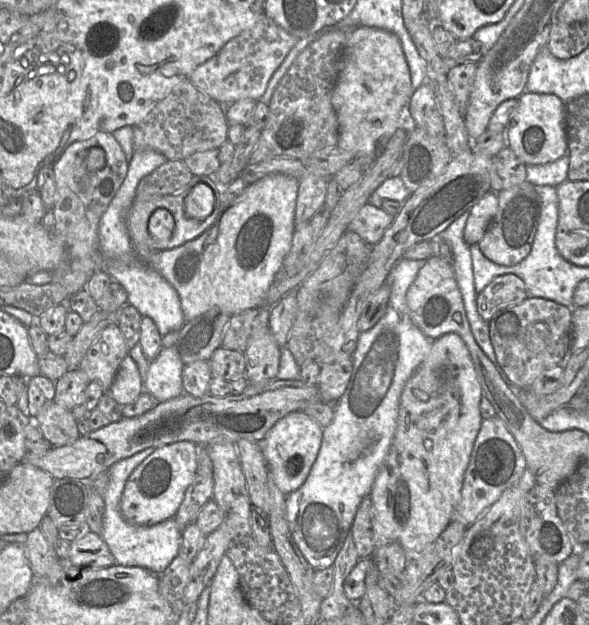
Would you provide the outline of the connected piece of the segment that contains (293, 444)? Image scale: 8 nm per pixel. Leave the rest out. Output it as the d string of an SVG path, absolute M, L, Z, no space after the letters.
M294 411L278 420L275 425L267 432L265 439L262 442L262 451L266 460L269 473L277 488L284 494L290 493L299 489L308 478L311 468L317 458L321 447L323 437L323 427L318 424L312 417L305 414L303 411Z

